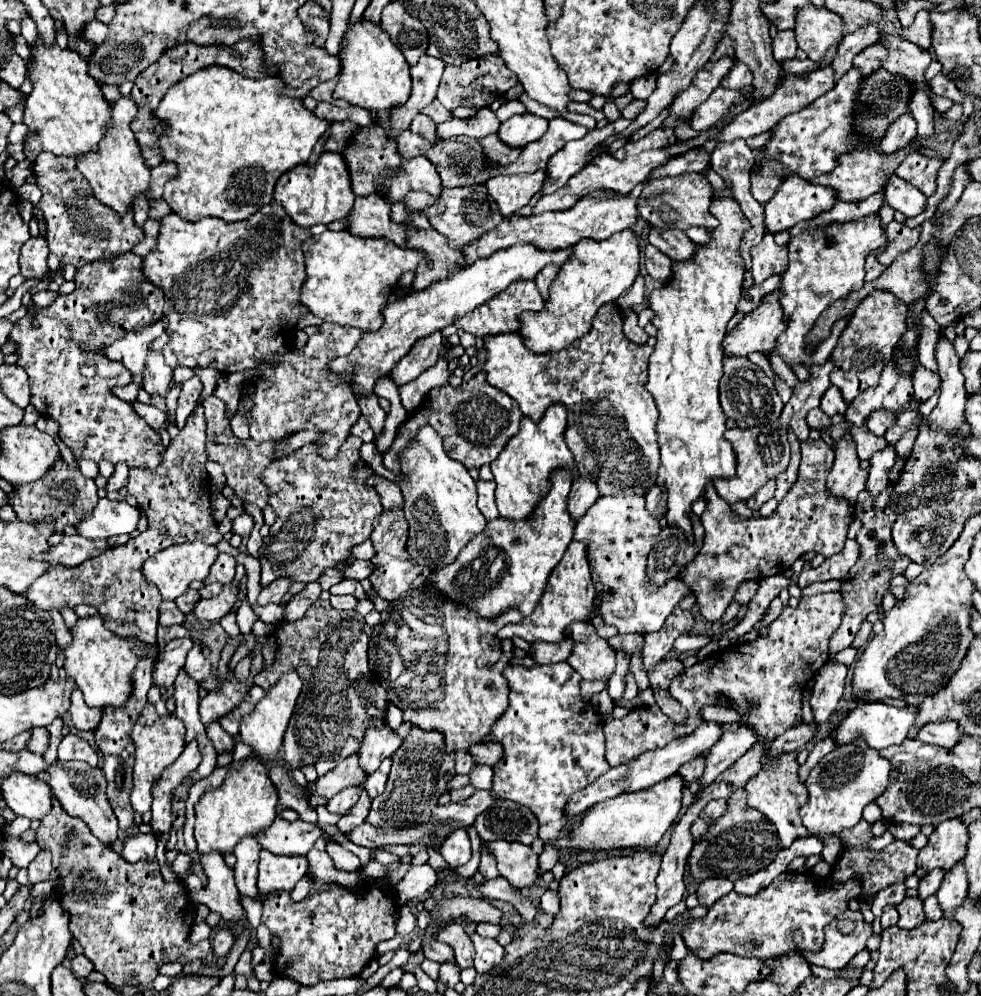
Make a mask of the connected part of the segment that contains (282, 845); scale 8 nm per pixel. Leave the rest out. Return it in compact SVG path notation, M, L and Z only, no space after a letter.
M276 816L274 824L268 830L260 832L256 838L264 850L270 850L274 854L306 856L322 834L324 832L314 824L308 824L302 820L286 822L282 816Z

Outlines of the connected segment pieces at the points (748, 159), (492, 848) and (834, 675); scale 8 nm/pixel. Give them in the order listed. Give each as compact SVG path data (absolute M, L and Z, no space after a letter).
M732 140L732 142L724 142L724 144L716 144L716 148L714 148L714 152L712 152L712 170L716 172L716 174L720 174L724 180L728 180L728 182L732 182L732 188L734 188L734 198L738 200L738 204L740 204L740 208L742 208L742 212L746 214L746 218L750 220L750 228L744 232L744 240L742 240L742 244L740 244L740 254L742 254L742 260L744 260L744 268L746 270L750 270L750 248L752 246L758 246L760 244L760 240L762 240L762 236L764 236L764 232L762 232L762 220L764 220L764 208L752 198L752 194L750 194L750 170L752 170L752 166L756 164L756 156L754 156L754 152L746 146L746 142L744 140Z
M486 842L482 844L496 858L498 872L504 876L514 888L528 888L538 878L538 854L530 846L522 842Z
M828 660L816 674L814 678L814 688L812 688L812 696L810 696L810 704L812 704L812 712L814 718L818 722L828 720L828 716L832 716L832 712L836 710L842 692L844 692L844 684L846 684L846 664L838 664Z

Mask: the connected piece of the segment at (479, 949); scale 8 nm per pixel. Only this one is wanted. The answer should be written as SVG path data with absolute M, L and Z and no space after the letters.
M472 932L468 934L474 948L476 948L476 956L474 956L474 968L478 974L486 974L490 972L494 966L498 966L502 962L504 956L504 948L492 940L492 938L482 938L480 934Z

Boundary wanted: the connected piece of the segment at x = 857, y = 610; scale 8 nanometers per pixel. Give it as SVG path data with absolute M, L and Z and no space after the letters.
M888 484L876 498L870 496L868 490L858 494L858 500L856 500L856 506L854 506L854 514L862 522L862 528L856 534L856 540L858 540L858 546L860 546L860 556L858 556L856 564L850 568L846 580L840 586L840 594L844 598L846 610L844 610L844 616L842 616L842 622L840 622L838 630L830 638L830 656L834 656L836 652L840 652L840 650L844 650L844 648L848 648L852 644L854 634L858 632L864 616L870 614L870 612L878 612L880 610L882 596L890 588L888 586L890 578L902 574L906 570L906 566L910 564L910 558L902 556L896 550L896 546L892 542L892 536L890 536L890 520L884 514L886 504L890 502L890 494L892 494L892 484Z

